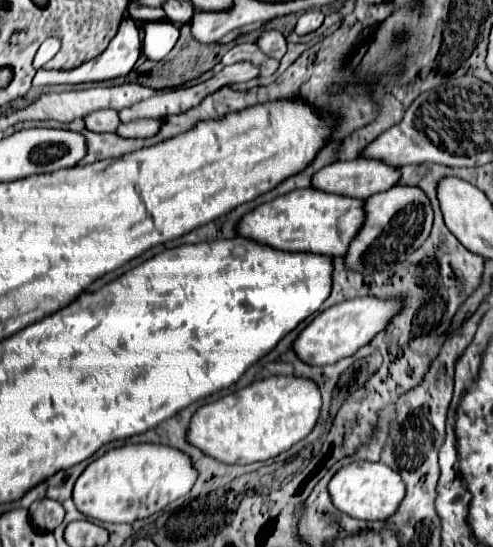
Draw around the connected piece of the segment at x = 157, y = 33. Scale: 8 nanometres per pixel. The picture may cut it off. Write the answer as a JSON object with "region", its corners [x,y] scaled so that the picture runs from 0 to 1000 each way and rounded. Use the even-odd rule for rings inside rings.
{"region":[[[290,44],[290,99],[302,110],[335,106],[363,69],[355,44]]]}

